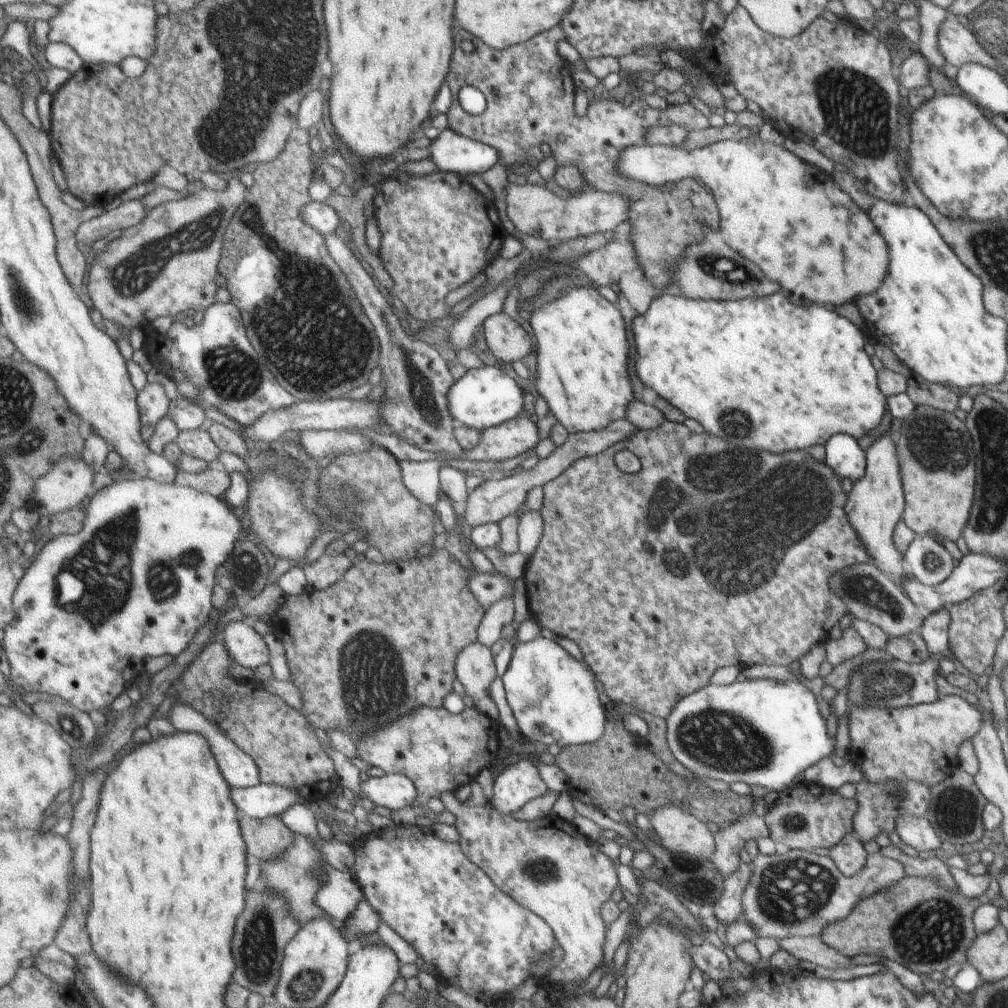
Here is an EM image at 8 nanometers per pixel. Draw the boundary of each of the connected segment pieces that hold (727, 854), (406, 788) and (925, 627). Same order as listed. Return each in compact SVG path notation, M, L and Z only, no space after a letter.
M754 813L739 816L732 824L714 834L714 852L709 859L721 877L731 876L740 864L741 848L749 838L768 837L767 827L761 816Z
M372 773L367 780L359 782L359 788L362 789L362 794L365 795L371 802L390 811L397 811L406 806L415 803L415 788L411 780L400 773Z
M941 607L939 610L929 613L922 618L922 625L919 628L920 638L923 640L929 656L940 654L946 656L951 652L948 642L948 624L950 616L948 607Z

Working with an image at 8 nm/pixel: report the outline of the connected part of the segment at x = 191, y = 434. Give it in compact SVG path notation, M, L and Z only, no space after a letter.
M197 429L179 432L176 443L182 453L201 458L214 467L218 466L222 450L215 444L208 430Z

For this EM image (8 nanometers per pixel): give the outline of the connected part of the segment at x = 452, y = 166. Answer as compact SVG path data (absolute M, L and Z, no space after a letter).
M448 129L437 134L437 138L427 146L427 152L439 171L461 177L472 172L485 172L497 164L497 156L501 156L495 148L459 136Z

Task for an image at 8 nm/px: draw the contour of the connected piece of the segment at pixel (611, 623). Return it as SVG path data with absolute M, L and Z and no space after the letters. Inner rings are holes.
M667 420L654 429L638 429L628 441L617 442L599 454L575 459L557 478L542 486L543 499L539 514L543 518L543 534L525 566L522 578L529 615L537 618L541 628L547 628L555 635L567 637L577 644L583 660L593 668L595 676L613 704L619 699L630 708L662 719L667 718L685 696L709 687L709 680L717 676L717 668L735 664L766 664L787 668L794 660L801 660L803 654L813 652L817 644L825 645L829 640L829 632L833 632L833 628L837 628L837 624L841 624L841 620L849 616L849 609L841 600L840 592L836 590L833 593L828 588L828 576L832 575L833 571L839 572L853 563L871 563L867 549L860 544L859 534L847 522L847 497L841 492L839 480L835 475L825 463L816 462L807 452L767 454L763 450L745 450L707 432L701 435L692 434L685 425ZM621 450L629 450L637 457L640 462L638 472L623 473L615 467L613 456ZM683 524L691 524L691 528L685 530ZM765 542L769 542L773 548L767 548Z

